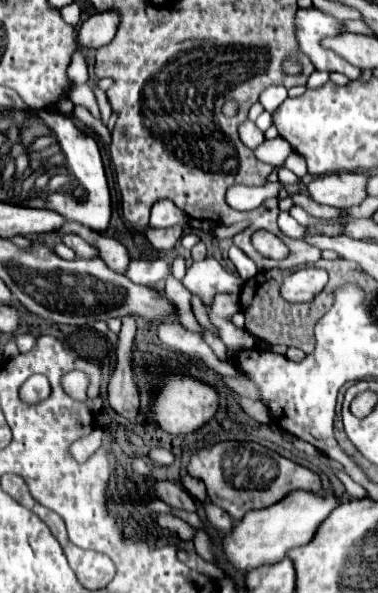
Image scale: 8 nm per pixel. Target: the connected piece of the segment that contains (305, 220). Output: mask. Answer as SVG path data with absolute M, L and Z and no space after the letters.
M293 206L291 210L289 210L289 214L301 224L301 226L311 226L311 224L315 224L317 222L317 218L313 218L313 216L309 216L303 208L299 208L299 206Z

